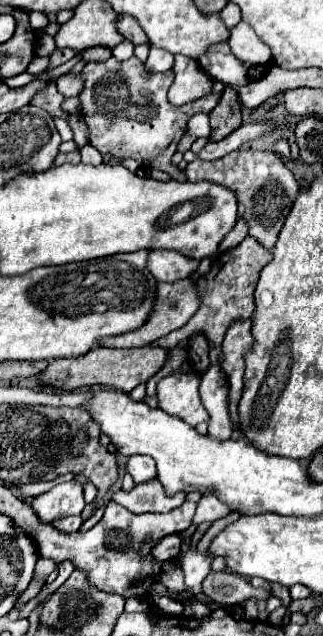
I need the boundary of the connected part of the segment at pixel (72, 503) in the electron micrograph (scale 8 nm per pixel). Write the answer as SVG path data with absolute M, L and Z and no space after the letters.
M65 482L53 486L49 492L33 496L31 508L43 524L51 524L55 518L81 514L85 508L81 482Z

